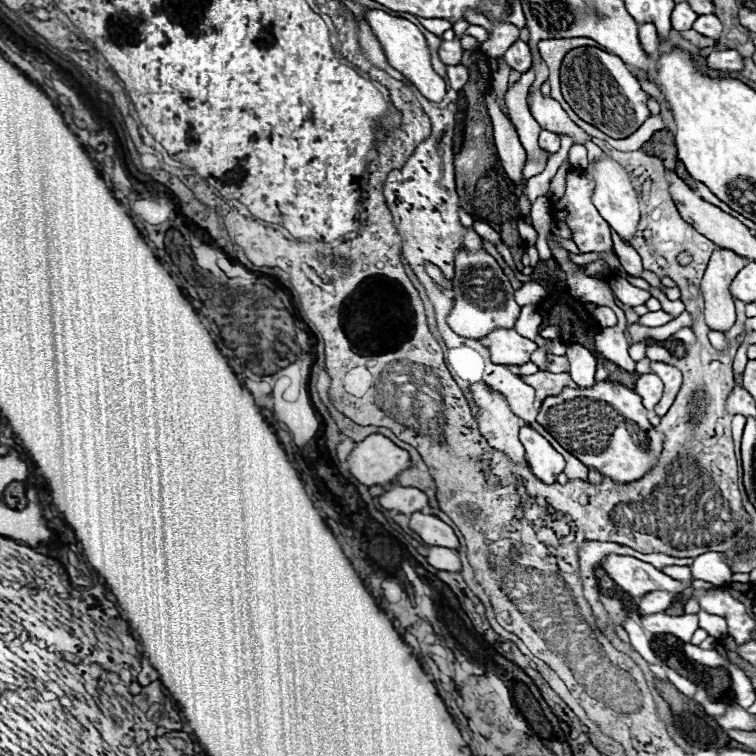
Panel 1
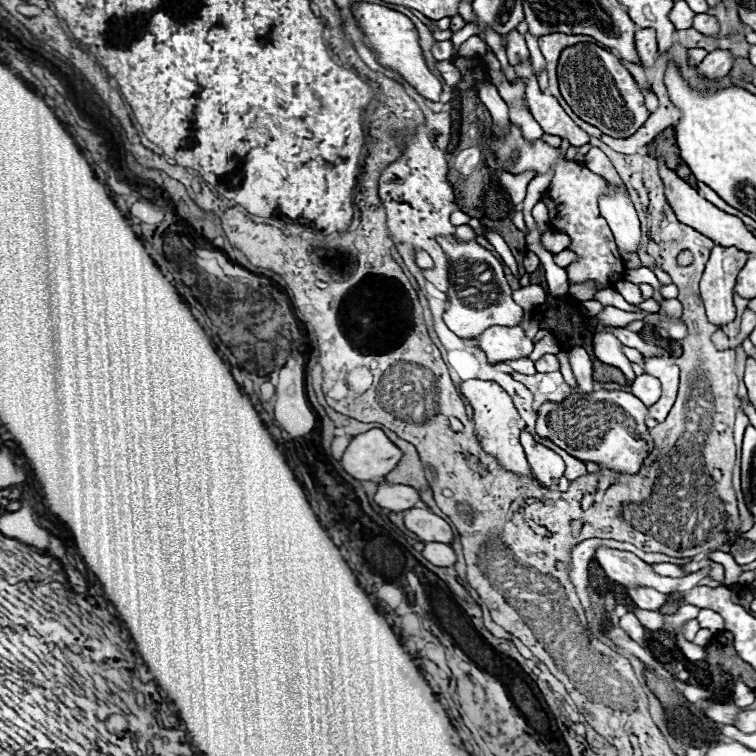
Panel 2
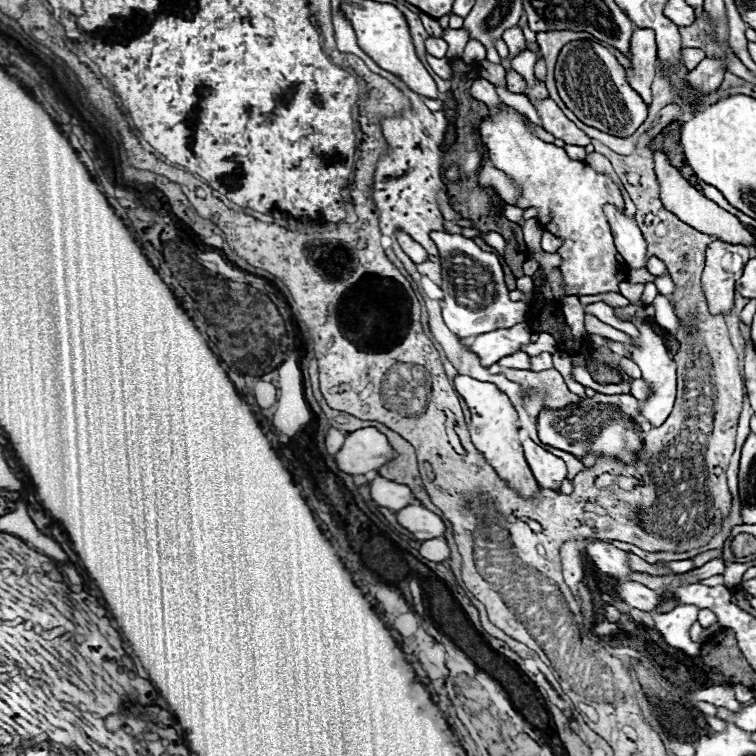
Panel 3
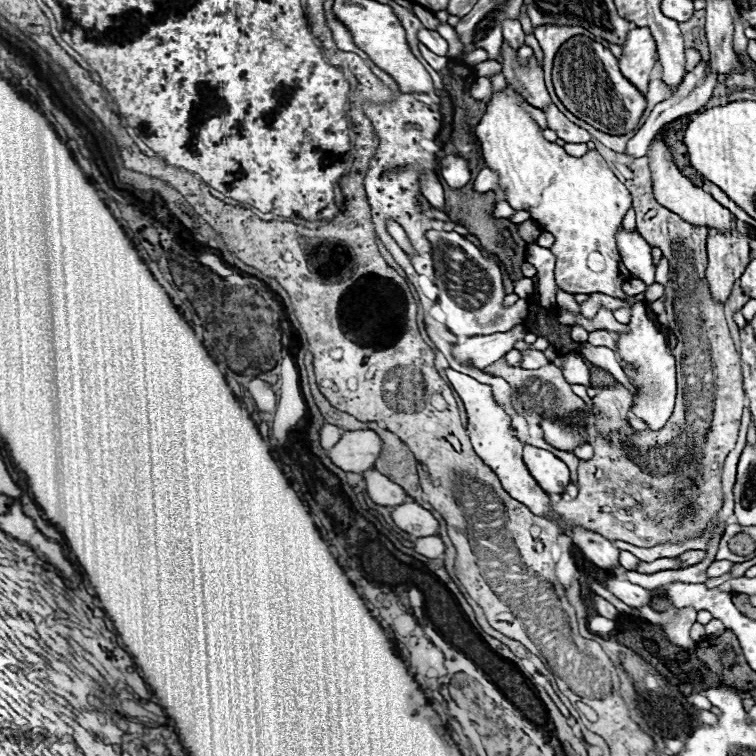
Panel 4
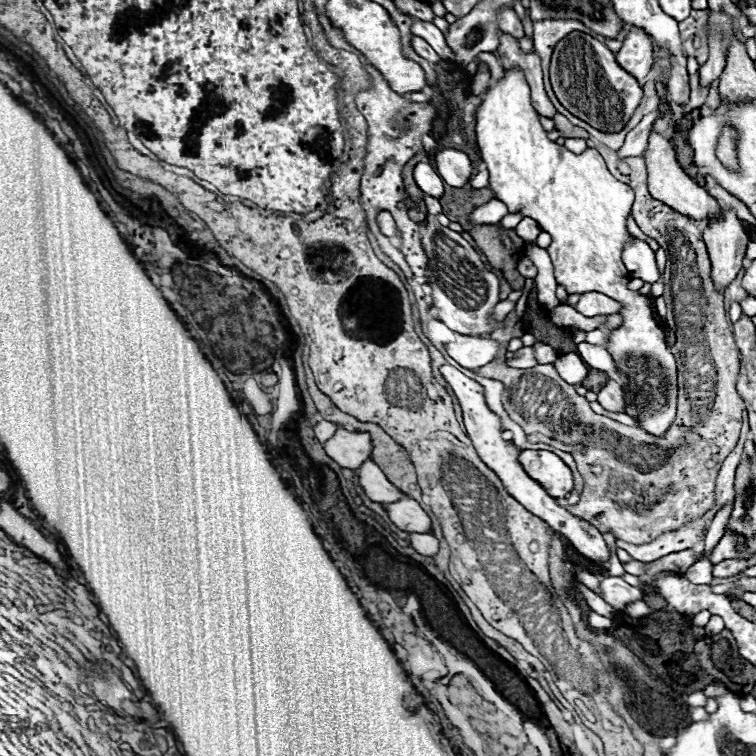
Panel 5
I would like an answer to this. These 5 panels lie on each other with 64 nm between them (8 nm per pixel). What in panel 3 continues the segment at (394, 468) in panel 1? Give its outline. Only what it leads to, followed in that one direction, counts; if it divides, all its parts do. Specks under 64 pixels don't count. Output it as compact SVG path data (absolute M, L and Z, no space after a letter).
M362 428L350 432L336 452L336 464L346 474L368 474L378 472L380 466L394 458L386 436L376 428Z

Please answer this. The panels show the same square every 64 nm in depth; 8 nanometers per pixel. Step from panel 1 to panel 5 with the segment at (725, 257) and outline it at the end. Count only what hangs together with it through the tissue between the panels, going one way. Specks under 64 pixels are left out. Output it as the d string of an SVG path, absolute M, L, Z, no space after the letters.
M722 206L722 214L708 222L704 242L712 260L712 280L716 282L716 288L724 290L744 266L746 246L750 242L734 208Z

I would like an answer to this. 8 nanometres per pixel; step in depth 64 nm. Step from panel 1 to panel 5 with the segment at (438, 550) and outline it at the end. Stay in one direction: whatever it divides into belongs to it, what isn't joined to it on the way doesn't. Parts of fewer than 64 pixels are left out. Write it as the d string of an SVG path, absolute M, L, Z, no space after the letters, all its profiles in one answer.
M426 532L426 534L408 534L408 542L418 554L434 556L438 552L438 540L430 532Z

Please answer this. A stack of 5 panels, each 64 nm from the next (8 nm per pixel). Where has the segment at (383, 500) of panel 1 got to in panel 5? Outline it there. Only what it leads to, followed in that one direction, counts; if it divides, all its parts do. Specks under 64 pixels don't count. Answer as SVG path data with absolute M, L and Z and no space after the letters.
M366 460L356 470L356 476L358 476L358 484L362 486L362 490L366 492L366 496L372 502L390 504L392 500L402 500L404 498L404 494L394 484L388 482L384 472L372 460Z

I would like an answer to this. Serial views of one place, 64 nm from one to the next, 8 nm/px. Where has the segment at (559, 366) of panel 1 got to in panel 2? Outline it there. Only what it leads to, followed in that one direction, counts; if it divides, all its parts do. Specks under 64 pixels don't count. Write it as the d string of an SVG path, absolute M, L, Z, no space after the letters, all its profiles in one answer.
M544 354L540 360L536 360L536 370L538 372L556 372L558 370L558 360L554 354Z

